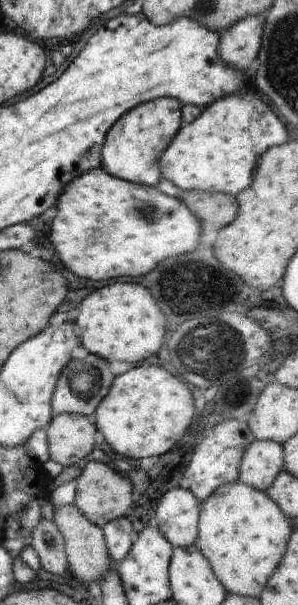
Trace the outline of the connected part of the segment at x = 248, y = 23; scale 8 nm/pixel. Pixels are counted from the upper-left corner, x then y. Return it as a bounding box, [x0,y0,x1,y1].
[218,16,264,71]

